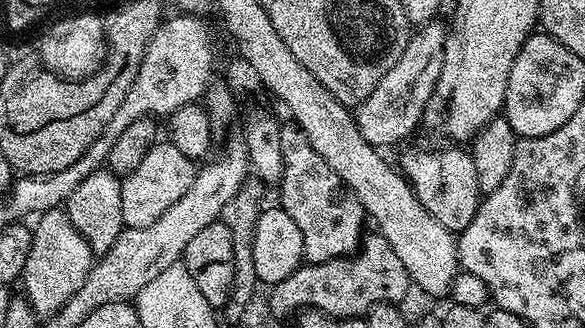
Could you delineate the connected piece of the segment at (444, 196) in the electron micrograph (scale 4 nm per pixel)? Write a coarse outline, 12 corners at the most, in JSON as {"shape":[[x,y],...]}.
{"shape":[[457,144],[413,146],[399,169],[419,204],[460,232],[482,192],[475,160]]}

